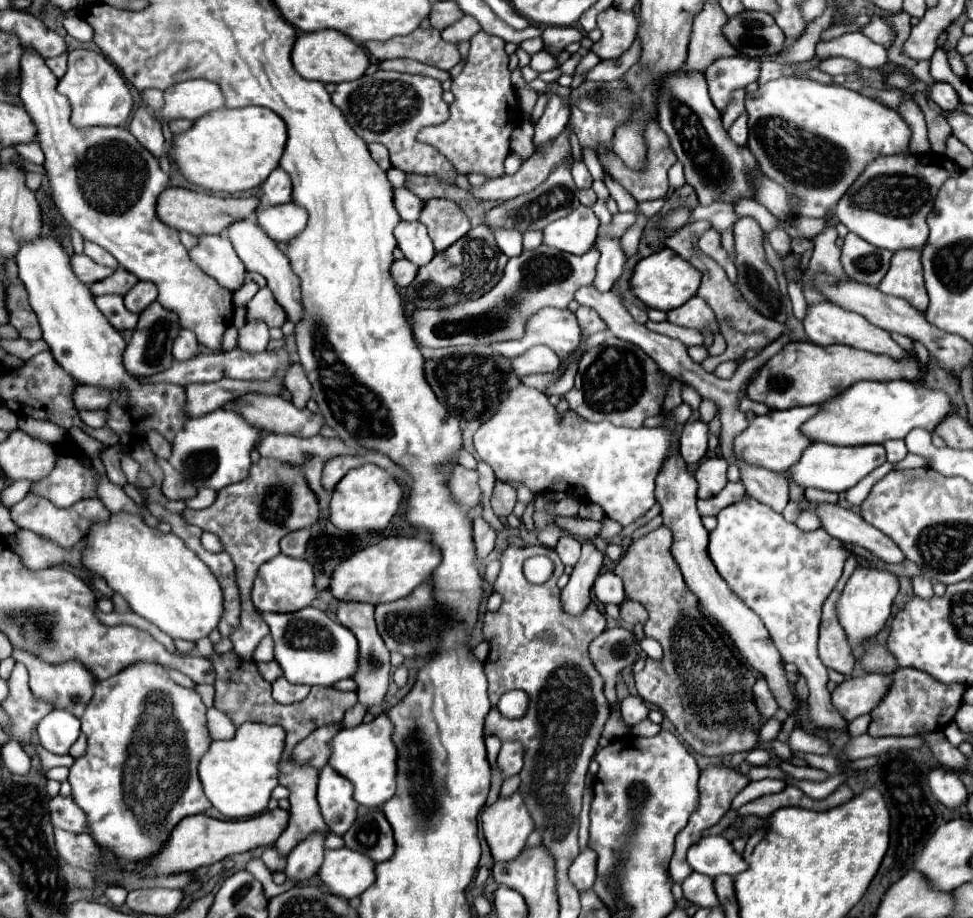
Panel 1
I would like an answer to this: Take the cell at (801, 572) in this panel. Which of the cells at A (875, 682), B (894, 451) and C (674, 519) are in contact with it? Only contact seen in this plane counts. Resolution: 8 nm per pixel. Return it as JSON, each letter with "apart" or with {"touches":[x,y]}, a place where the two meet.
{"A":{"touches":[837,709]},"B":"apart","C":{"touches":[742,600]}}

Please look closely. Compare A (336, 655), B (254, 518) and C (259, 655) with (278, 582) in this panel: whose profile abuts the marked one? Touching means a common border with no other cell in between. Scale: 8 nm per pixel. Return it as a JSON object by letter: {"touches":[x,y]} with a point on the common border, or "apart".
{"A":{"touches":[286,612]},"B":{"touches":[253,583]},"C":"apart"}

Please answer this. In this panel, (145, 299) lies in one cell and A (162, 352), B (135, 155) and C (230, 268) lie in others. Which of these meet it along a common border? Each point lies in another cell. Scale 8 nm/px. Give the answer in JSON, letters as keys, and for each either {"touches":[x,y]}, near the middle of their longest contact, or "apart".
{"A":{"touches":[147,306]},"B":{"touches":[153,284]},"C":"apart"}

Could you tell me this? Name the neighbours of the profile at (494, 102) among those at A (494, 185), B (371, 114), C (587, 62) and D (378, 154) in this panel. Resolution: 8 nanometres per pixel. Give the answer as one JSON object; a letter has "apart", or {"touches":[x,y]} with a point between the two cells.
{"A":{"touches":[495,177]},"B":{"touches":[433,145]},"C":"apart","D":"apart"}

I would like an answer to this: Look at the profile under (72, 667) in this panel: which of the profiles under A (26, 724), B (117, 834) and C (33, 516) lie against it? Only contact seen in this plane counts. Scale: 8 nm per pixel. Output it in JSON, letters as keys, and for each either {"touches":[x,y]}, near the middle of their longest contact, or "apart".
{"A":{"touches":[29,685]},"B":{"touches":[89,701]},"C":"apart"}

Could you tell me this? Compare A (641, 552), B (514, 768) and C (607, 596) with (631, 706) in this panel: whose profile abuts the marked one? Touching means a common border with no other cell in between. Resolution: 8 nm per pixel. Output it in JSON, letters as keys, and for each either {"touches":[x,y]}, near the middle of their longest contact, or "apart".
{"A":{"touches":[642,698]},"B":"apart","C":"apart"}

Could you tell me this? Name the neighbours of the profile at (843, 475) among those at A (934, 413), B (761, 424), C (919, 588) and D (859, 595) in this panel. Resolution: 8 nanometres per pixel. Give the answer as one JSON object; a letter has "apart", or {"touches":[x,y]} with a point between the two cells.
{"A":{"touches":[846,446]},"B":{"touches":[798,458]},"C":"apart","D":"apart"}

